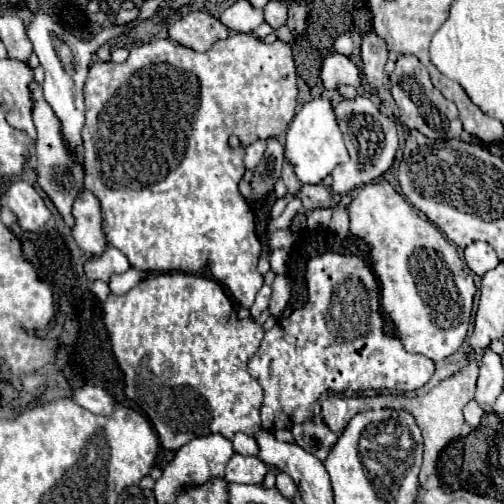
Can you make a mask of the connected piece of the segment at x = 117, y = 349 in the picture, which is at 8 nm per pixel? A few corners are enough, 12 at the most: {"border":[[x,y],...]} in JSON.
{"border":[[160,273],[102,319],[164,449],[260,431],[264,329]]}

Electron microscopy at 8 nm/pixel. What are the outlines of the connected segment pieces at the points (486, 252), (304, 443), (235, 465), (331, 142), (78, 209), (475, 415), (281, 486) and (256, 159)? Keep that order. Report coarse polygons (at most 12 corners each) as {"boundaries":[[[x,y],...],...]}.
{"boundaries":[[[484,241],[464,249],[464,261],[476,275],[500,263]],[[312,419],[294,425],[292,435],[320,461],[328,457],[338,433]],[[234,453],[226,481],[262,483],[268,467],[250,455]],[[328,99],[288,127],[284,157],[302,185],[348,159]],[[90,191],[76,199],[72,235],[90,255],[108,247],[98,199]],[[474,399],[464,407],[464,419],[478,427],[484,411]],[[284,471],[276,473],[276,489],[292,499],[298,493],[294,479]],[[264,139],[244,147],[246,169],[256,169],[264,155]]]}

